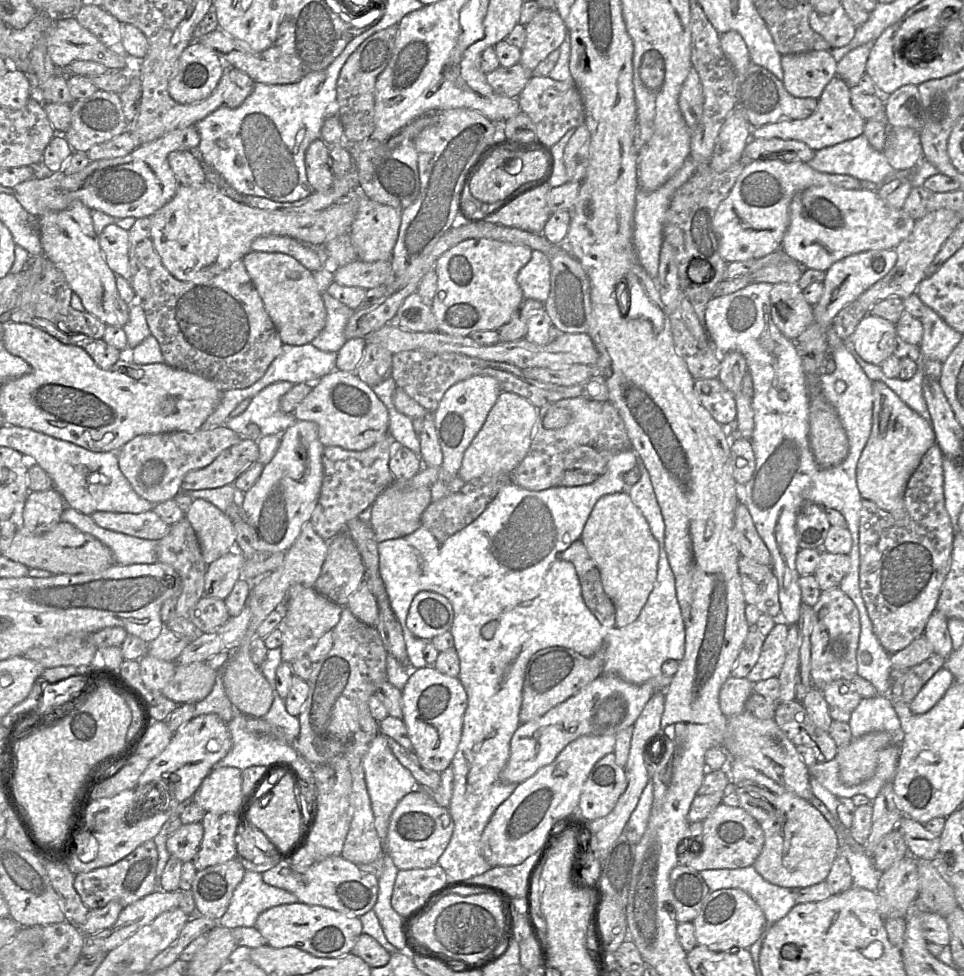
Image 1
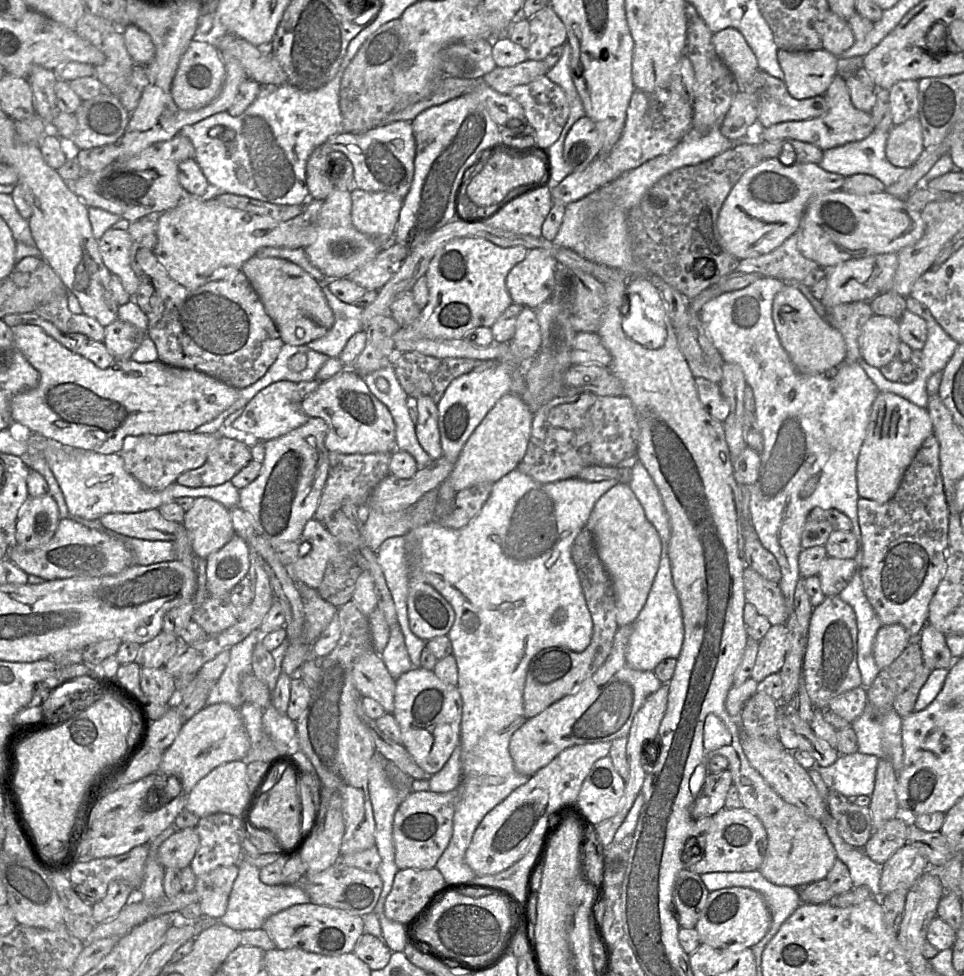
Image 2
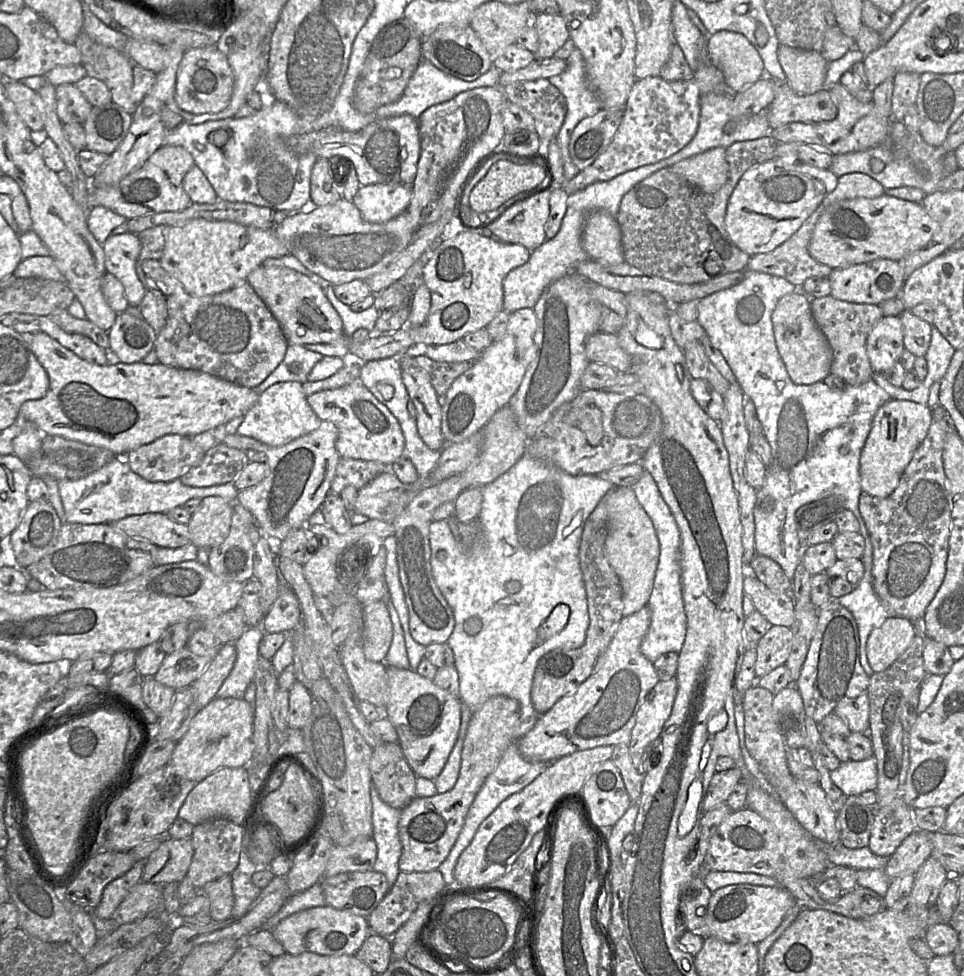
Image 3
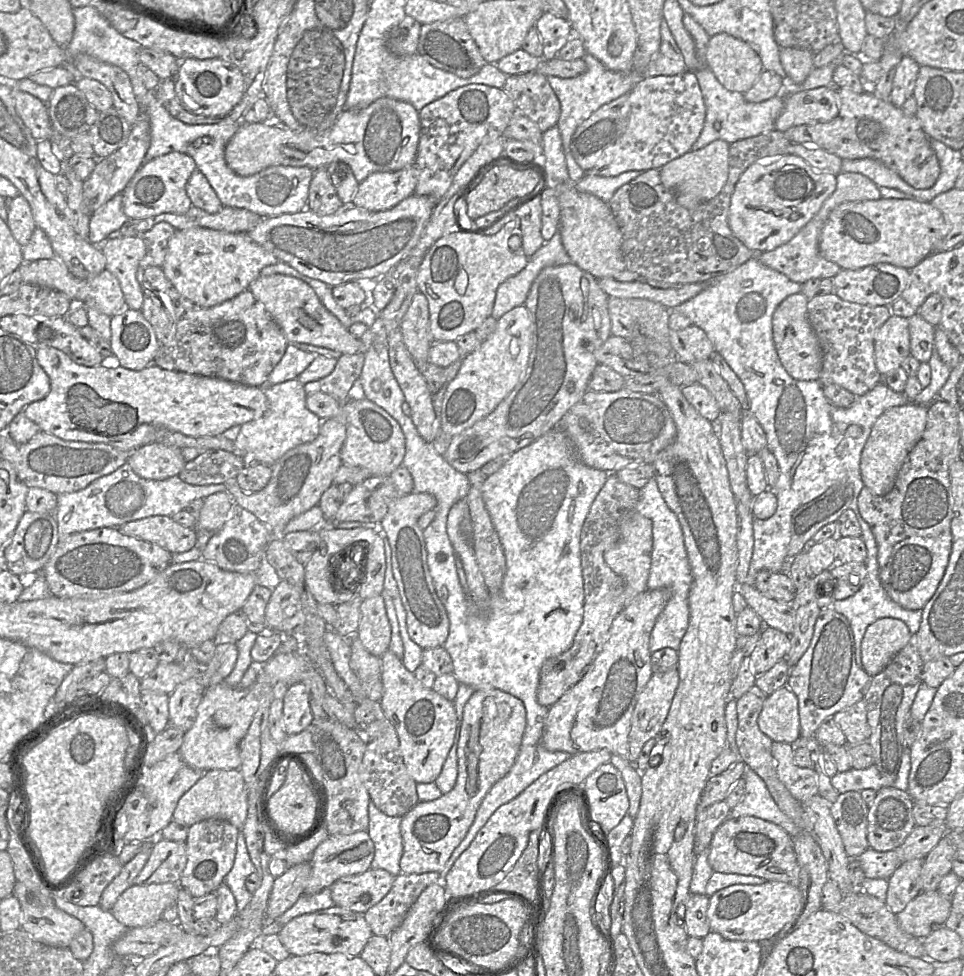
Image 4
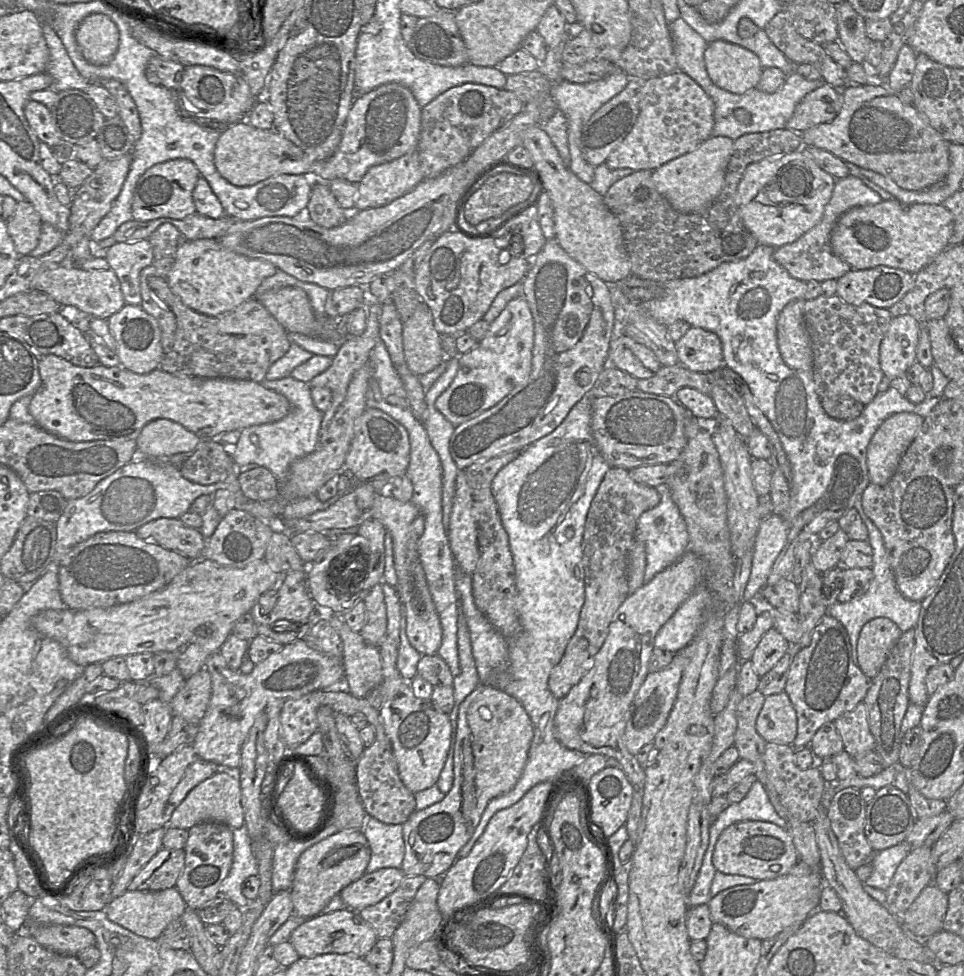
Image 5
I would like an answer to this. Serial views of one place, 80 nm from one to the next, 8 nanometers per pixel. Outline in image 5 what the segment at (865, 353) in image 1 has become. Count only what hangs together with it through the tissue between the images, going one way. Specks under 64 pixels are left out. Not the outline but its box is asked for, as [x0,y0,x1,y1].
[880,315,920,378]

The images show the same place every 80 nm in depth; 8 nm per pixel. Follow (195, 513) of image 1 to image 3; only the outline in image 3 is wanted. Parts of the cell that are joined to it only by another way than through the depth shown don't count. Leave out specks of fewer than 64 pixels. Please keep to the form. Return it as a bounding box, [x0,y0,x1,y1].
[187,496,231,549]

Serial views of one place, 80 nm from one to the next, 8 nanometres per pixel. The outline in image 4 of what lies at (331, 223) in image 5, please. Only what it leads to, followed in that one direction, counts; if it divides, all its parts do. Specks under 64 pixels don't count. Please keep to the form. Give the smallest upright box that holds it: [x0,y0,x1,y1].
[308,167,342,216]

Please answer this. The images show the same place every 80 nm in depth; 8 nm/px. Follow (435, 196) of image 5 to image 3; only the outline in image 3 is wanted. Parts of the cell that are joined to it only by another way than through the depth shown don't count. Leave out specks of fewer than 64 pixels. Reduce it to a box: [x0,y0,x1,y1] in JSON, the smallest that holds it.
[273,198,418,285]

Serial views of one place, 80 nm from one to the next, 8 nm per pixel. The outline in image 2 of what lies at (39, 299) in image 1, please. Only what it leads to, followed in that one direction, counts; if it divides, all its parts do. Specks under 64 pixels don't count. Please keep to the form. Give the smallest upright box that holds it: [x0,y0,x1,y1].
[34,294,105,341]

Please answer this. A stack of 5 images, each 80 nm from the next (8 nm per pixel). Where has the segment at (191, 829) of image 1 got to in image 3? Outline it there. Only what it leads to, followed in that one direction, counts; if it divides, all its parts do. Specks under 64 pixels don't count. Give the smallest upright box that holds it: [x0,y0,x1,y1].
[141,838,193,885]

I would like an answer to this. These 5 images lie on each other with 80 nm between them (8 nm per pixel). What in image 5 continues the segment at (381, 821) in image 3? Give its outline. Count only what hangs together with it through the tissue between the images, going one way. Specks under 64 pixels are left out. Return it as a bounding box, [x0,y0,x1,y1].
[362,814,405,873]

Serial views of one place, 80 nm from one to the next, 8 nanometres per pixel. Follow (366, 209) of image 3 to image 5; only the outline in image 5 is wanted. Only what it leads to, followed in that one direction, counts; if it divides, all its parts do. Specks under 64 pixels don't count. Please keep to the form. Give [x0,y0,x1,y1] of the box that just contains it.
[357,151,424,210]

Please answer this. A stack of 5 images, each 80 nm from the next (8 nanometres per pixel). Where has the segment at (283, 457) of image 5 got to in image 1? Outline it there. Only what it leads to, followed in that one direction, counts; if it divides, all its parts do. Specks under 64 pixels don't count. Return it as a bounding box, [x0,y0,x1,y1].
[224,381,297,441]

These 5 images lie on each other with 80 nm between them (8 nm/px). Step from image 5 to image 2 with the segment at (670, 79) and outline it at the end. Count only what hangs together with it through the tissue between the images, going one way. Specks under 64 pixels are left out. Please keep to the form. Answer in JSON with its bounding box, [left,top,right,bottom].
[551,88,693,205]

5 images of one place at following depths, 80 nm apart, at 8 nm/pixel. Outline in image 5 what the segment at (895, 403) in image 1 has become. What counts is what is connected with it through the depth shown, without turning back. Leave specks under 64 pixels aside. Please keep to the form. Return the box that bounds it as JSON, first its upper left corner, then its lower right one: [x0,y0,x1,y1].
[867,412,924,485]

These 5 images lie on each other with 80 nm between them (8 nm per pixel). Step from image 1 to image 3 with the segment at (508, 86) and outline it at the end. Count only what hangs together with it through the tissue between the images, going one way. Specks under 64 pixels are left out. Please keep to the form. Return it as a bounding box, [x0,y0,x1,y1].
[498,57,567,87]

